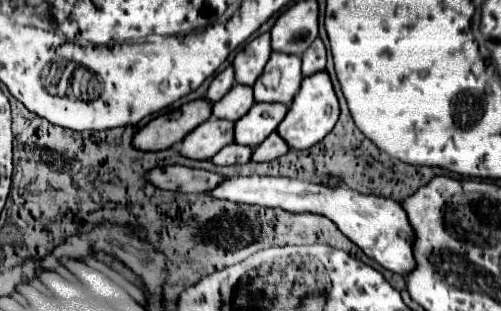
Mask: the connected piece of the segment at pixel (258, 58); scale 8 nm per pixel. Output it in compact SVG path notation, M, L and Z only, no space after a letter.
M269 33L249 41L233 59L235 83L247 83L249 87L253 87L257 77L263 73L263 67L269 61L269 55L271 55Z

